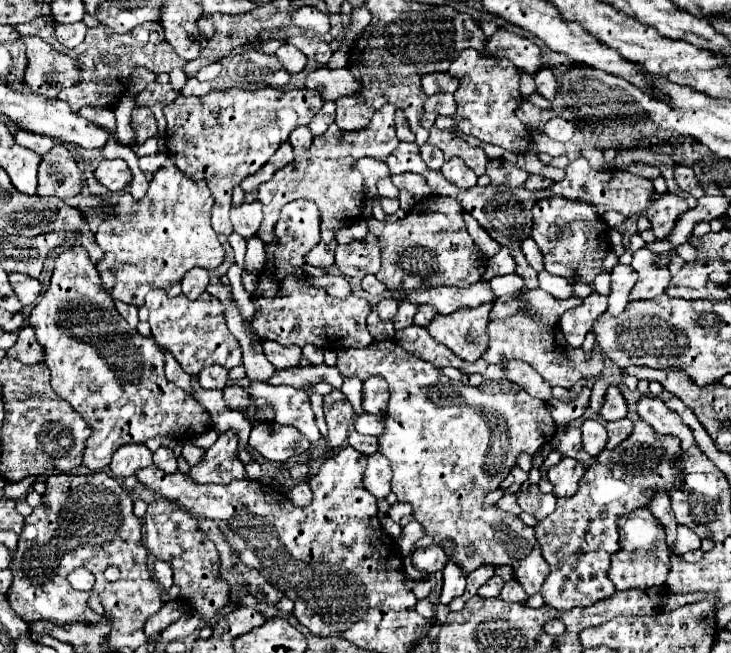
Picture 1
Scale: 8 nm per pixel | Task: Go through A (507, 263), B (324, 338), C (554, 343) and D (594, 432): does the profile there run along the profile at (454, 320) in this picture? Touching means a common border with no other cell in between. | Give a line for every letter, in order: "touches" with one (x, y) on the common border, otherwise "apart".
A: apart
B: apart
C: touches (488, 339)
D: apart

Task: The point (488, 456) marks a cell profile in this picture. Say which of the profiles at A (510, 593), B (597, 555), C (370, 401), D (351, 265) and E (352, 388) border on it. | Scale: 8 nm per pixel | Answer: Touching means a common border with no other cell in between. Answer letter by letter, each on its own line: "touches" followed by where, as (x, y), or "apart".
A: touches (522, 587)
B: touches (542, 556)
C: touches (388, 387)
D: apart
E: touches (353, 376)

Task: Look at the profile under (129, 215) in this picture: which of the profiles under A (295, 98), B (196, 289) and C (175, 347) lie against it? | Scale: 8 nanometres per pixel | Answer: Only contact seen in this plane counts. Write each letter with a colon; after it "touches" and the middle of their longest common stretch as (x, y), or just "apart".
A: touches (211, 206)
B: touches (194, 267)
C: touches (150, 291)

